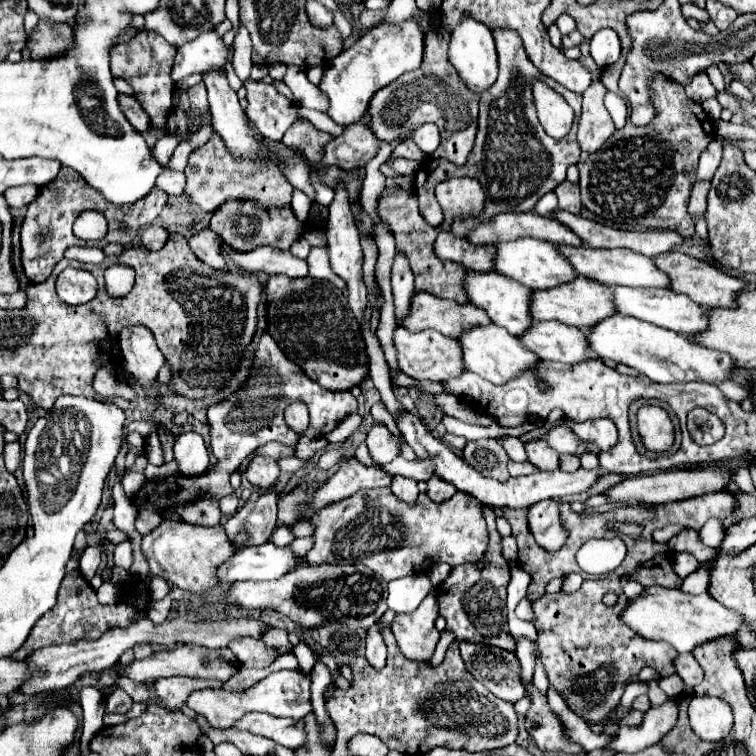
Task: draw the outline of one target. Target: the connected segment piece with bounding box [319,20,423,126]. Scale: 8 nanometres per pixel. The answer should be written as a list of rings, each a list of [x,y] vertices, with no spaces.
[[[415,20],[405,22],[381,22],[373,28],[369,28],[357,42],[343,50],[341,56],[333,58],[331,64],[323,70],[323,78],[319,82],[319,90],[327,94],[329,108],[325,114],[335,124],[355,124],[363,118],[367,112],[369,100],[373,94],[397,80],[401,74],[421,66],[423,56],[423,30]]]

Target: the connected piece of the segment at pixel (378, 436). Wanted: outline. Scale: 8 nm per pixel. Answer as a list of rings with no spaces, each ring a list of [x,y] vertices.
[[[377,424],[369,430],[365,444],[373,462],[377,464],[387,464],[395,456],[399,456],[399,440],[383,424]]]

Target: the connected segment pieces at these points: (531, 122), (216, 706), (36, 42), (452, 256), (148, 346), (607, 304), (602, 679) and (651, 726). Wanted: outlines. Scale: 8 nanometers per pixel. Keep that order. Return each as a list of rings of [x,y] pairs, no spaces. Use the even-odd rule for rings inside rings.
[[[493,28],[491,32],[497,48],[499,78],[493,84],[493,88],[489,88],[489,92],[485,92],[485,96],[481,96],[479,100],[481,104],[479,132],[477,132],[477,144],[473,148],[473,156],[469,156],[469,164],[465,164],[465,168],[453,168],[449,160],[429,158],[419,164],[419,170],[415,174],[415,194],[419,198],[421,216],[433,226],[439,226],[443,222],[443,214],[439,202],[435,200],[433,190],[439,182],[451,176],[471,176],[481,182],[487,194],[487,206],[479,218],[489,222],[493,216],[503,212],[531,212],[543,194],[555,190],[555,186],[559,186],[565,180],[567,166],[579,162],[581,148],[577,144],[577,120],[581,114],[581,100],[583,100],[581,94],[561,88],[553,80],[545,80],[575,110],[573,130],[565,138],[553,140],[551,136],[547,136],[537,120],[533,88],[529,84],[533,80],[541,80],[541,72],[537,72],[533,62],[529,62],[517,32],[503,30],[503,28]]]
[[[281,670],[275,674],[269,674],[261,682],[257,682],[253,688],[247,688],[245,692],[227,692],[227,690],[199,690],[189,696],[187,706],[195,710],[197,714],[205,716],[207,722],[215,730],[227,730],[237,720],[241,720],[249,712],[267,712],[281,718],[305,718],[313,712],[311,708],[311,692],[309,692],[309,676],[303,672],[289,672]]]
[[[39,20],[33,32],[27,38],[27,50],[31,52],[31,58],[41,56],[53,56],[57,52],[65,52],[73,44],[71,28],[65,22],[55,20]]]
[[[441,232],[435,242],[435,252],[443,260],[457,262],[473,272],[493,272],[495,270],[495,248],[475,246],[465,238],[457,238],[451,232]]]
[[[145,326],[125,328],[121,332],[121,354],[125,372],[133,374],[145,390],[145,398],[161,404],[161,392],[157,386],[157,374],[165,364],[161,350],[155,344],[155,336]]]
[[[577,278],[573,280],[573,284],[563,284],[561,288],[535,290],[535,296],[531,302],[531,314],[535,320],[559,320],[567,326],[587,330],[599,324],[601,320],[617,314],[617,308],[613,304],[613,292],[609,286],[589,278]]]
[[[615,574],[601,580],[585,580],[575,594],[545,594],[533,602],[533,624],[539,632],[537,644],[547,676],[559,692],[565,692],[565,698],[577,708],[575,714],[581,718],[597,722],[617,708],[625,690],[625,680],[637,676],[645,666],[655,668],[661,676],[675,674],[673,662],[677,652],[673,652],[673,646],[647,640],[625,626],[621,620],[625,606],[627,598]],[[609,590],[619,594],[619,604],[615,608],[607,608],[601,602],[603,594]]]
[[[667,700],[661,706],[649,708],[639,726],[621,726],[615,740],[607,746],[617,752],[639,752],[667,736],[677,722],[677,700]]]

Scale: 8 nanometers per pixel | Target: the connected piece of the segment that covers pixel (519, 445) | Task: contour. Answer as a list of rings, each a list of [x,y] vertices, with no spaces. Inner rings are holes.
[[[505,436],[505,438],[501,438],[501,444],[507,450],[507,454],[509,454],[511,460],[515,460],[515,462],[527,462],[527,454],[525,454],[523,442],[519,438]]]

